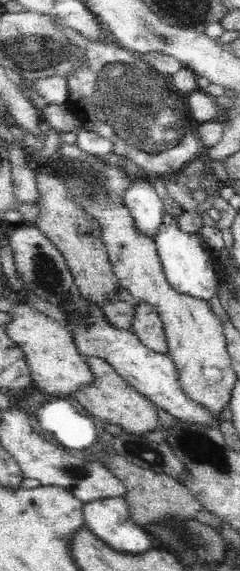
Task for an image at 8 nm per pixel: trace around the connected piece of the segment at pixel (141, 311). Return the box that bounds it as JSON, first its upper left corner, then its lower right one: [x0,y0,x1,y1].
[131,301,166,354]

